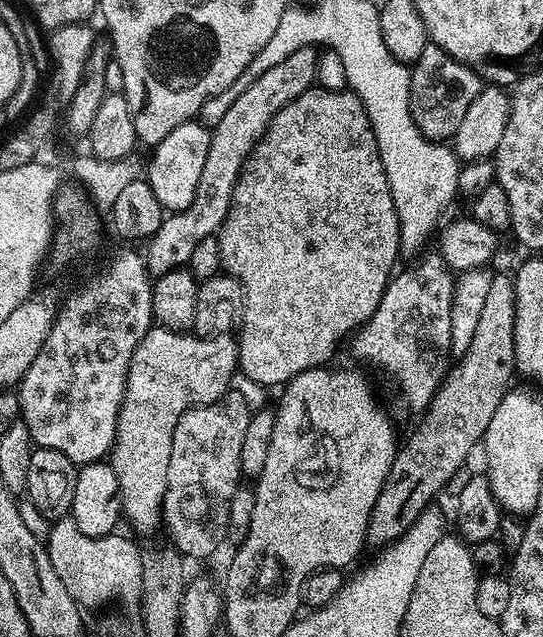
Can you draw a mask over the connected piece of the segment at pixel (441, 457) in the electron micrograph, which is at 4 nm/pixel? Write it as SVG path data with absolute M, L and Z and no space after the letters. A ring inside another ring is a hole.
M506 273L495 274L489 286L488 297L485 298L485 306L481 310L479 322L470 344L470 349L458 362L447 370L447 374L436 394L421 416L421 423L415 429L410 439L403 442L398 450L398 456L394 458L392 469L380 491L380 496L373 506L372 517L369 519L367 544L374 549L390 546L405 535L408 528L419 519L423 509L434 501L434 497L442 487L457 473L465 463L472 449L485 438L488 429L488 421L492 421L492 413L496 413L500 401L504 401L506 394L512 389L510 383L516 379L514 358L514 326L516 325L516 289L513 278Z

